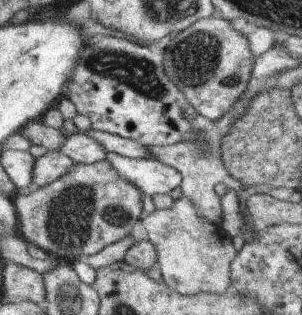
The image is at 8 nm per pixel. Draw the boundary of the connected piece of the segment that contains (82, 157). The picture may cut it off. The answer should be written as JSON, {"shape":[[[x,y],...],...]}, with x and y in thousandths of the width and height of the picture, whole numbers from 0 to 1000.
{"shape":[[[252,419],[219,435],[199,483],[258,521],[311,521],[351,511],[358,473],[288,419]]]}

